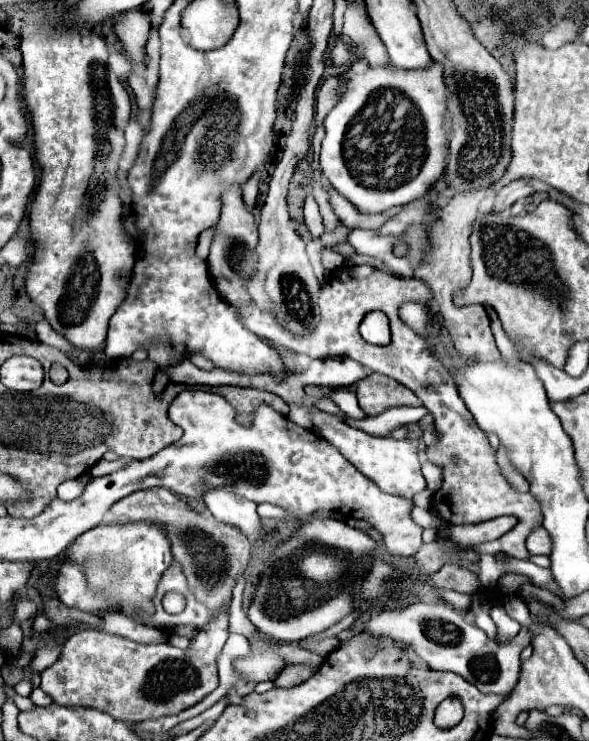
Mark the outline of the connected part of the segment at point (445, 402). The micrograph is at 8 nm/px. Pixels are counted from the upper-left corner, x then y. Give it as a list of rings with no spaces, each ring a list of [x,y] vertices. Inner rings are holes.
[[[343,266],[335,270],[319,288],[319,306],[321,306],[321,322],[319,326],[305,336],[295,336],[287,328],[283,328],[273,312],[261,310],[255,302],[251,306],[237,306],[241,312],[241,320],[245,326],[267,340],[273,340],[279,346],[285,346],[293,352],[303,352],[311,358],[351,358],[355,362],[361,362],[371,372],[385,374],[409,390],[415,392],[417,398],[425,404],[425,408],[435,418],[435,444],[427,448],[427,460],[441,468],[443,484],[433,494],[433,512],[449,522],[449,524],[479,524],[497,516],[511,514],[519,522],[513,530],[509,530],[509,536],[483,542],[477,546],[469,546],[477,554],[497,554],[507,552],[513,558],[527,560],[529,552],[525,548],[525,540],[531,534],[533,528],[543,524],[543,514],[539,508],[539,502],[527,492],[521,494],[513,490],[513,486],[505,480],[501,474],[501,468],[495,460],[495,450],[491,448],[485,432],[473,422],[473,416],[469,414],[467,406],[461,402],[461,396],[457,394],[457,388],[453,386],[453,378],[449,378],[449,372],[431,358],[425,340],[417,338],[409,326],[405,326],[399,316],[397,308],[401,302],[407,300],[421,300],[431,302],[431,292],[425,286],[423,280],[417,278],[393,278],[381,270],[375,270],[371,266]],[[369,310],[381,310],[387,314],[391,322],[391,342],[387,346],[375,346],[367,344],[359,334],[359,324],[363,316]],[[449,506],[449,514],[447,514]]]

